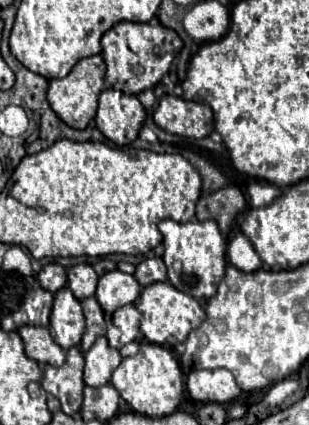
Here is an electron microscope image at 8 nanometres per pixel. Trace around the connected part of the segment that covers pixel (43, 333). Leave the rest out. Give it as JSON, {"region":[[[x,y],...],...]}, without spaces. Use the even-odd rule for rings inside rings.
{"region":[[[25,325],[19,329],[19,335],[25,343],[25,355],[39,361],[41,365],[61,367],[65,363],[65,351],[53,341],[49,327],[31,327]]]}

